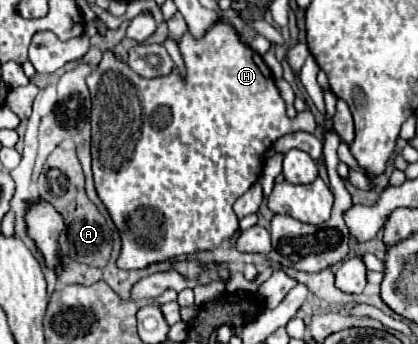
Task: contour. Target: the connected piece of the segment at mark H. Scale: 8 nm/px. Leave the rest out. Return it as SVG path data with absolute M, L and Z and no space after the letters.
M217 21L201 39L185 33L179 51L187 67L185 79L179 77L177 69L161 79L141 79L127 63L117 61L111 51L103 53L99 67L87 77L93 101L93 179L99 199L119 229L119 269L145 269L177 255L217 249L239 229L233 203L259 179L265 151L287 133L315 133L311 111L303 111L295 119L287 117L271 69L261 55L239 41L231 25Z

